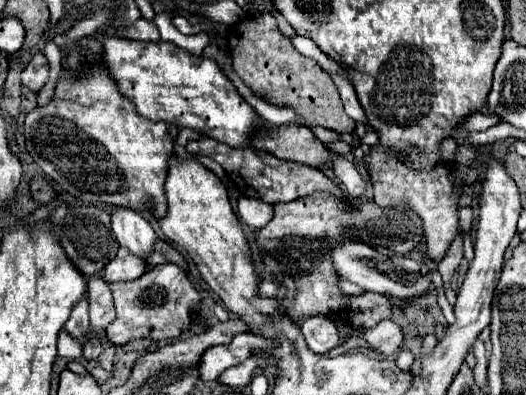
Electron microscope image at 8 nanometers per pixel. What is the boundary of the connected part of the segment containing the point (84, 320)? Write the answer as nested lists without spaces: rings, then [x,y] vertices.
[[[83,296],[71,312],[71,318],[65,322],[65,330],[79,342],[87,342],[85,332],[89,330],[89,300]]]

